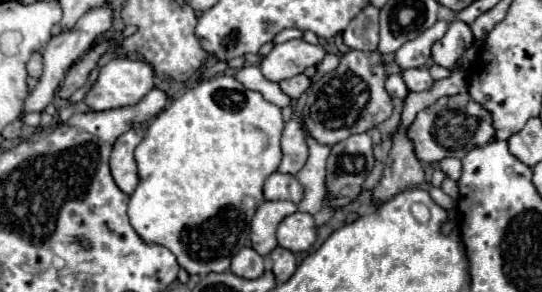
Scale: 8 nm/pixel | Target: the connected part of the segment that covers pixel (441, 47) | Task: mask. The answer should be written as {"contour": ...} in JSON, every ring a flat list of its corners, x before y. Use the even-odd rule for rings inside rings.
{"contour":[[453,21,449,23,449,29,447,33,433,43,431,47,431,57,437,65,445,67,445,69,453,69,457,59,473,45,475,37,473,37,473,31,467,23,463,21]]}

